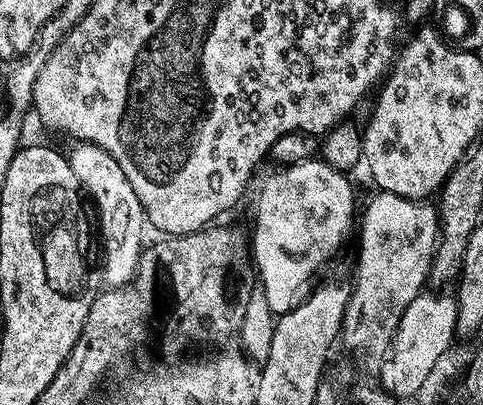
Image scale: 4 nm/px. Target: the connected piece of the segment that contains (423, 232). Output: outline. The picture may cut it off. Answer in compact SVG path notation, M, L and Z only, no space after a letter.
M378 190L377 196L359 215L359 231L361 227L361 248L357 251L357 272L351 275L353 292L349 304L352 307L385 307L385 335L394 335L400 319L411 301L426 290L429 270L433 256L437 252L439 240L438 212L429 201L408 199L390 191Z

